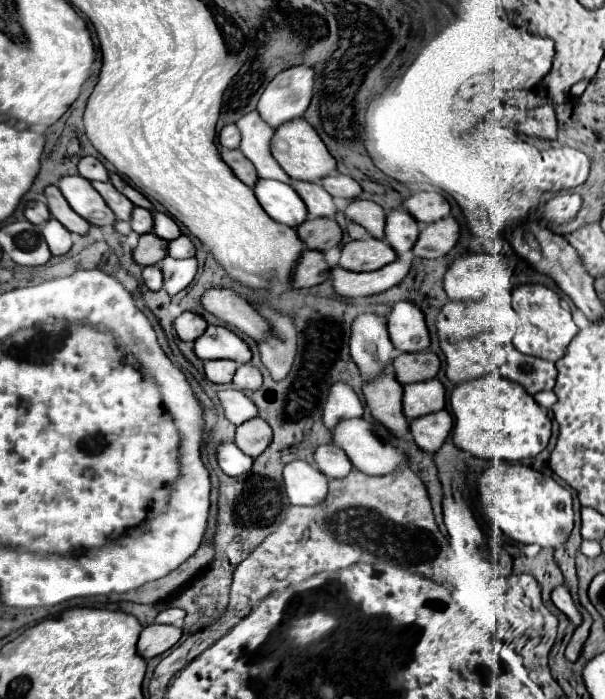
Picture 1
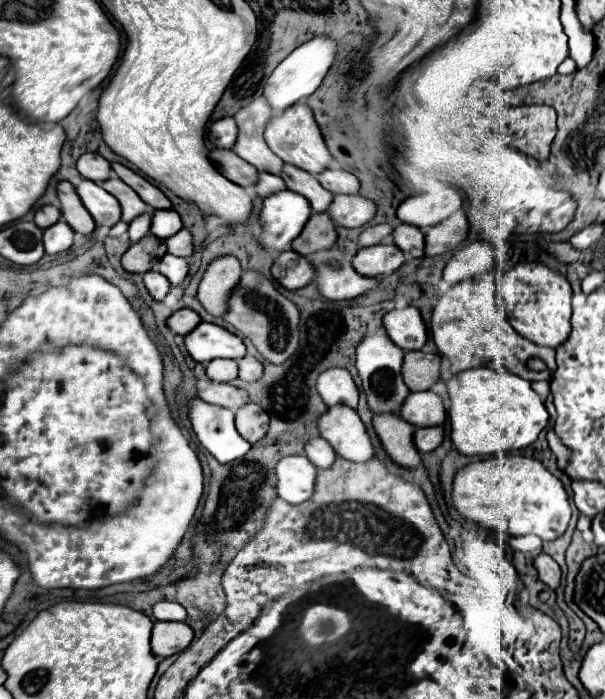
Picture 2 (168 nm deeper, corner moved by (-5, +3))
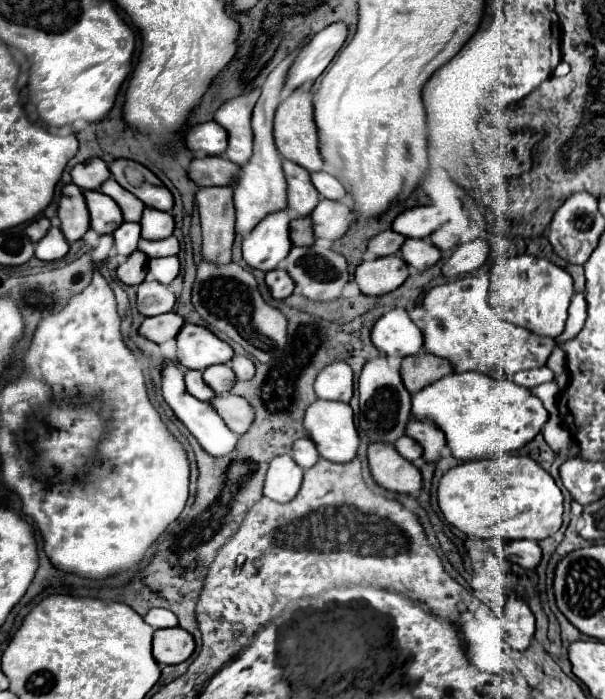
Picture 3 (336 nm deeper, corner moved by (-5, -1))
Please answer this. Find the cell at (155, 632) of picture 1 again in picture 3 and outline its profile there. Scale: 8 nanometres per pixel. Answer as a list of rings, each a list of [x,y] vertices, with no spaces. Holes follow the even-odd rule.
[[[182,627],[158,629],[154,631],[152,653],[160,665],[178,665],[194,653],[194,639]]]

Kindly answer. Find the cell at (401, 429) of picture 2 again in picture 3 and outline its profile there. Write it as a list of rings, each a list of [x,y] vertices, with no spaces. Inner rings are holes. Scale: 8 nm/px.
[[[370,445],[368,447],[368,465],[374,481],[394,493],[402,495],[416,495],[422,487],[422,475],[420,471],[406,459],[398,455],[392,447]]]

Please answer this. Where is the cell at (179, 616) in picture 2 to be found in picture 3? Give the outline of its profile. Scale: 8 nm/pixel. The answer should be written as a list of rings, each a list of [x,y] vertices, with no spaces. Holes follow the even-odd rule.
[[[150,609],[144,615],[144,621],[152,629],[166,629],[166,627],[176,627],[178,625],[178,619],[168,609]]]

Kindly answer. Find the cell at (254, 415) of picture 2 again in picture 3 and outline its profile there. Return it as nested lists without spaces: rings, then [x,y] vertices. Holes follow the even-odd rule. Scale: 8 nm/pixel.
[[[216,395],[210,399],[210,405],[216,409],[216,413],[224,419],[228,429],[232,429],[236,435],[242,435],[250,423],[254,421],[254,411],[246,399],[236,395]]]

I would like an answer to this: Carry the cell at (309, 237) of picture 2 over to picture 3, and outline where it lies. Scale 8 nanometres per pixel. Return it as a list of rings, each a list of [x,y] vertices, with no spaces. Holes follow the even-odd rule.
[[[308,217],[290,221],[290,241],[294,245],[312,245],[314,243],[314,233],[312,233]]]

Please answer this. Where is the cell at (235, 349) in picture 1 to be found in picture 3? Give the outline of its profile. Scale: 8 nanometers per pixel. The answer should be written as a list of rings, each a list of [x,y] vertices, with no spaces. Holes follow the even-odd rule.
[[[184,323],[180,333],[176,335],[178,343],[178,363],[186,369],[204,371],[210,365],[228,363],[234,355],[232,347],[218,339],[210,329]]]

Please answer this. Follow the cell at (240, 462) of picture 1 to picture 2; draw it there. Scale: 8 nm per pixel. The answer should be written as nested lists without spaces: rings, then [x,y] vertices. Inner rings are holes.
[[[194,399],[188,407],[188,415],[198,441],[220,463],[242,459],[250,451],[252,445],[236,431],[234,411],[214,407],[202,399]]]

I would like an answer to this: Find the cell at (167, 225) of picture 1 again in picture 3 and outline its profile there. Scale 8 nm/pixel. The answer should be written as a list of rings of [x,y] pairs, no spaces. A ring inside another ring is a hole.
[[[146,207],[140,219],[140,227],[142,227],[142,239],[166,239],[172,235],[174,231],[174,219],[170,213],[166,211],[154,211],[152,207]]]

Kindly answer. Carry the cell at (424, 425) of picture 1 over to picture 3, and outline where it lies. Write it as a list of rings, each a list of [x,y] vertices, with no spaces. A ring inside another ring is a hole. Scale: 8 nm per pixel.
[[[400,437],[396,443],[394,443],[394,447],[396,447],[396,451],[404,457],[404,459],[408,459],[408,461],[416,461],[416,459],[420,459],[420,455],[422,455],[422,447],[412,439],[412,437]]]

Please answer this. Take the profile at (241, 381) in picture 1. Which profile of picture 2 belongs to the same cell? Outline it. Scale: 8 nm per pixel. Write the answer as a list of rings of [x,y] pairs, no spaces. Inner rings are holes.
[[[246,355],[246,357],[242,357],[240,361],[238,361],[238,367],[240,367],[240,373],[238,373],[238,377],[242,379],[242,381],[256,381],[256,379],[260,379],[262,377],[262,363],[258,361],[258,359],[254,359],[252,355]]]

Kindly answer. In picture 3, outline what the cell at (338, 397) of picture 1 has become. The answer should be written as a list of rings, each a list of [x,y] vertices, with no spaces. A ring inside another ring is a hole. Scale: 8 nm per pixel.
[[[344,361],[326,365],[314,381],[314,391],[320,399],[348,403],[352,397],[352,367]]]

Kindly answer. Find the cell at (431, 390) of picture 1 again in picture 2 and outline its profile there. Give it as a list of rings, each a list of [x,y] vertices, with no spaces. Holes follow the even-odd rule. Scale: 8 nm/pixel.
[[[412,391],[406,397],[400,415],[416,427],[432,427],[446,421],[444,401],[434,391]]]

